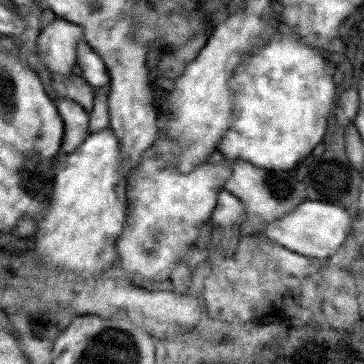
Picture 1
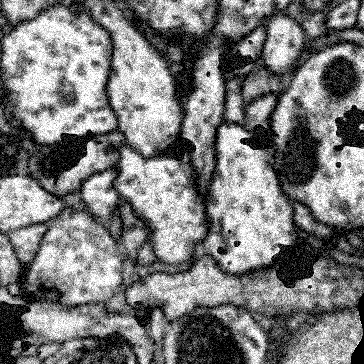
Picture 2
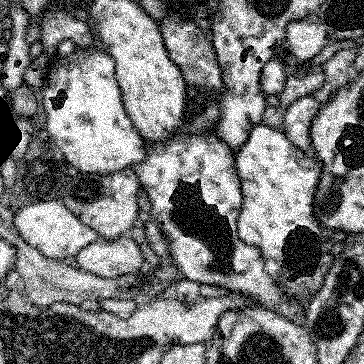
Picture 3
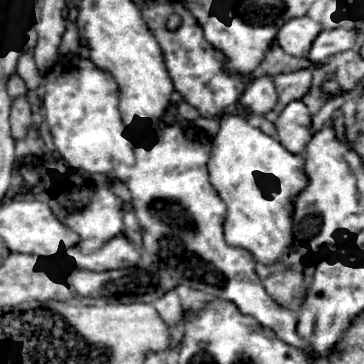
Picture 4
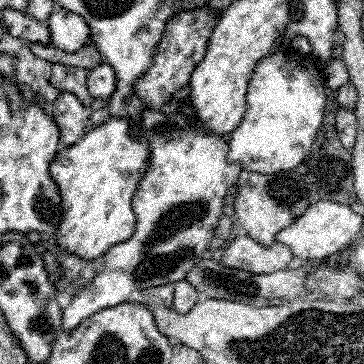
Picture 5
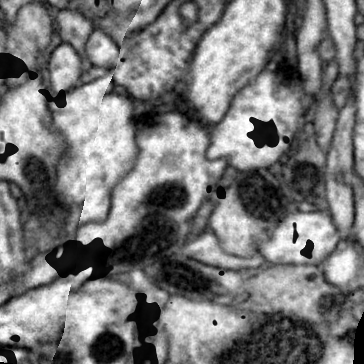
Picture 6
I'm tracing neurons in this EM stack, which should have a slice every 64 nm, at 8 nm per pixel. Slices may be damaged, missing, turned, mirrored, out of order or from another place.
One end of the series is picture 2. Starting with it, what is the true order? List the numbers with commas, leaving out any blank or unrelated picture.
2, 1, 3, 5, 4, 6

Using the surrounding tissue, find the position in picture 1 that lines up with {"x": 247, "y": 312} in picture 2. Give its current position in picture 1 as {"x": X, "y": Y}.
{"x": 72, "y": 322}

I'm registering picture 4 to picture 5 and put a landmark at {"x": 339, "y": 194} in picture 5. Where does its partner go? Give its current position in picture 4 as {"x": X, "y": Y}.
{"x": 22, "y": 190}

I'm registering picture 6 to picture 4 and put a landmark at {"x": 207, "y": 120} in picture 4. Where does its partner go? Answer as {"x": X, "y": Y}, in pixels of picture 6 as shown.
{"x": 140, "y": 103}

